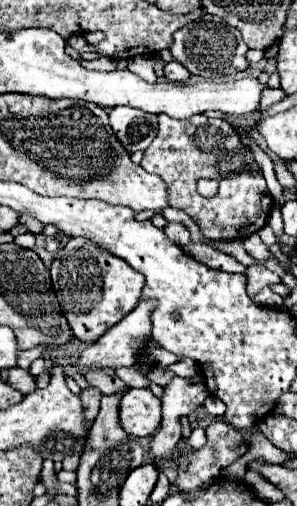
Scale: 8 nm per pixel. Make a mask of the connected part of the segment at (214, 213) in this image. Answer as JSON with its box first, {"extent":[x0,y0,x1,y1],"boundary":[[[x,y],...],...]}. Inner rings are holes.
{"extent":[141,114,273,240],"boundary":[[[165,114],[159,116],[159,132],[151,146],[143,152],[141,168],[161,176],[169,188],[169,204],[187,212],[201,234],[209,240],[237,240],[247,238],[267,224],[269,212],[273,210],[273,198],[267,190],[265,178],[259,170],[251,170],[253,158],[249,150],[241,144],[239,134],[231,124],[221,118],[207,118],[203,114],[191,116],[189,120],[175,120]],[[227,154],[245,160],[243,170],[233,170],[221,174],[217,162],[227,158]],[[199,178],[213,178],[219,182],[219,194],[215,198],[203,198],[195,190]]]}

